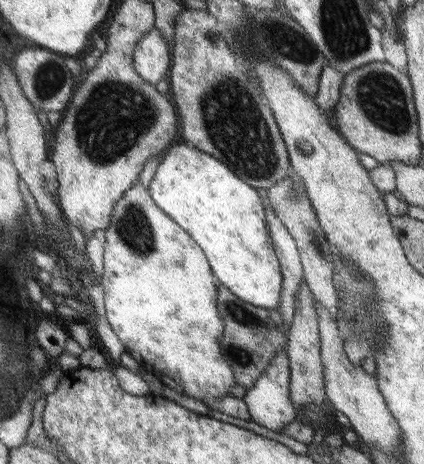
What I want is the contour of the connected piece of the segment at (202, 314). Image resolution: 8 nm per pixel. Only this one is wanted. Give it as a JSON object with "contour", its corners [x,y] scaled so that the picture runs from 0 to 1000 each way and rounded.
{"contour":[[[325,388],[302,414],[278,433],[271,442],[271,455],[267,459],[267,470],[250,496],[250,524],[245,537],[245,586],[238,597],[238,614],[245,619],[245,653],[252,679],[252,690],[257,692],[262,707],[269,718],[278,722],[283,735],[297,748],[297,761],[304,761],[328,787],[342,791],[347,800],[361,804],[370,817],[384,825],[384,830],[401,834],[429,851],[441,851],[443,856],[458,856],[467,864],[479,860],[498,862],[502,856],[528,856],[538,851],[538,843],[545,843],[545,834],[552,834],[554,817],[542,789],[528,776],[528,767],[519,763],[519,741],[517,731],[524,726],[528,713],[528,698],[524,696],[521,683],[514,675],[512,642],[514,642],[514,621],[509,621],[512,601],[502,591],[500,573],[486,563],[476,537],[465,528],[443,502],[420,487],[408,470],[401,470],[389,453],[377,450],[368,435],[361,431],[358,420],[351,409]]]}

